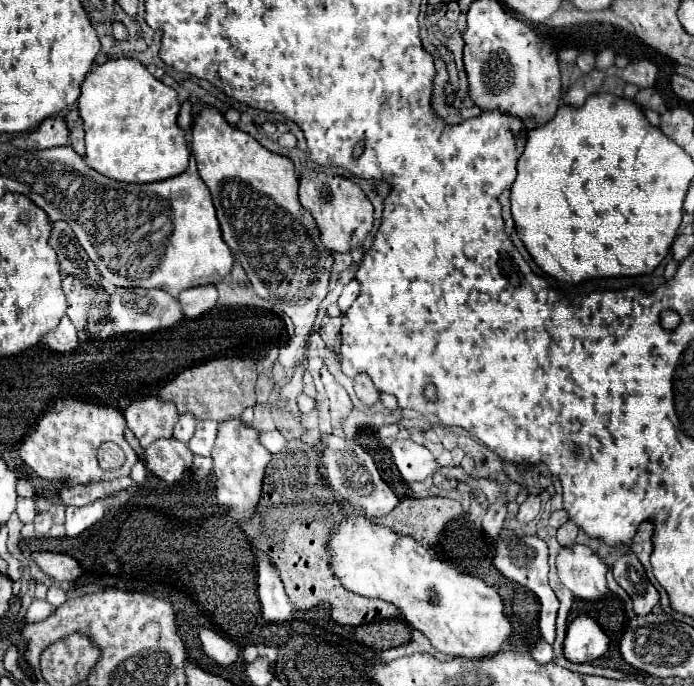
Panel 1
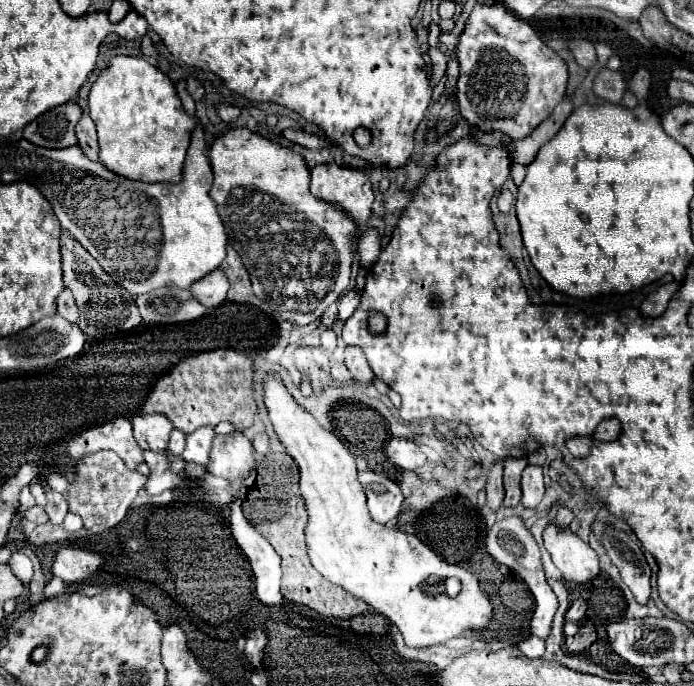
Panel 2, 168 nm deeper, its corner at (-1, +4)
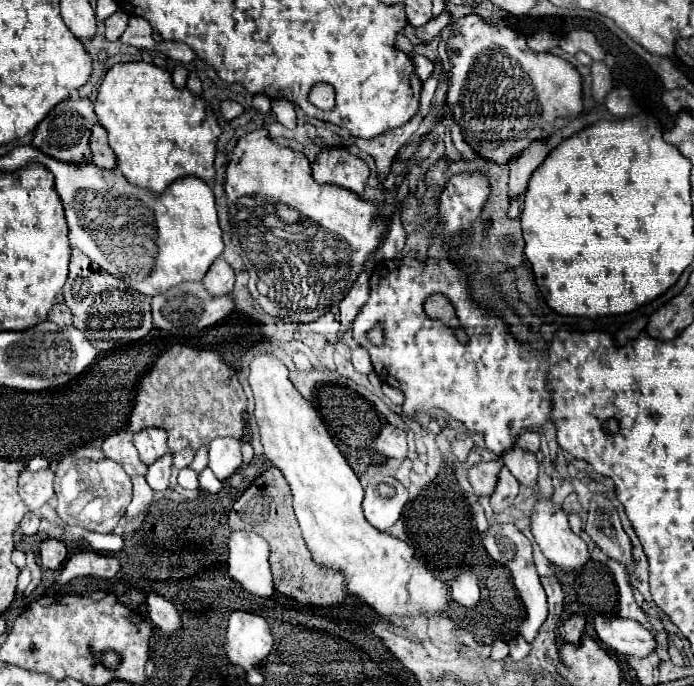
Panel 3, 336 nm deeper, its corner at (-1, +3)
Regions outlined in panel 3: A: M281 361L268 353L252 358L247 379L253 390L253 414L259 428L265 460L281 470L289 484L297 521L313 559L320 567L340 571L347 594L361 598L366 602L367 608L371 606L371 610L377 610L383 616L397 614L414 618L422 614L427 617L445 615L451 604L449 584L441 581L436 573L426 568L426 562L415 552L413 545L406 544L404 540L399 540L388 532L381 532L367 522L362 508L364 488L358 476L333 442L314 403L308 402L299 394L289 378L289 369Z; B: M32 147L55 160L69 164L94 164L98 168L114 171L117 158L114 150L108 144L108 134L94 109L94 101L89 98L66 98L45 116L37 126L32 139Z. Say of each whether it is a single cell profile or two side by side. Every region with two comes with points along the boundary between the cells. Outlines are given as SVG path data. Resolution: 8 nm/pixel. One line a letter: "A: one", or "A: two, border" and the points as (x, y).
A: one
B: two, border (97, 123), (92, 127), (89, 137), (92, 162)

